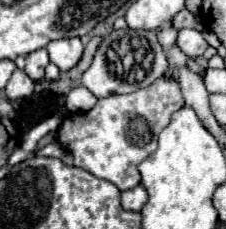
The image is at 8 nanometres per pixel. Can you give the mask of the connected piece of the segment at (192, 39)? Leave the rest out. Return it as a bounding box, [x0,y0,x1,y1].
[177,28,207,60]

